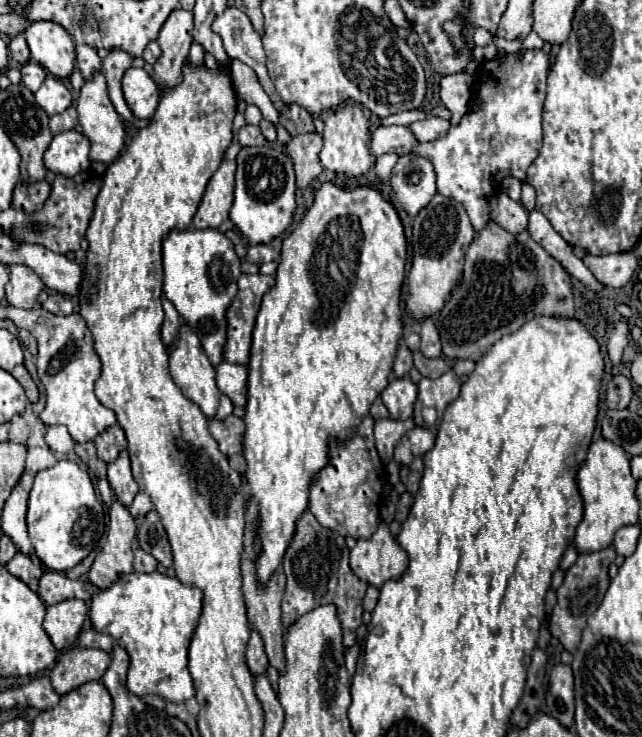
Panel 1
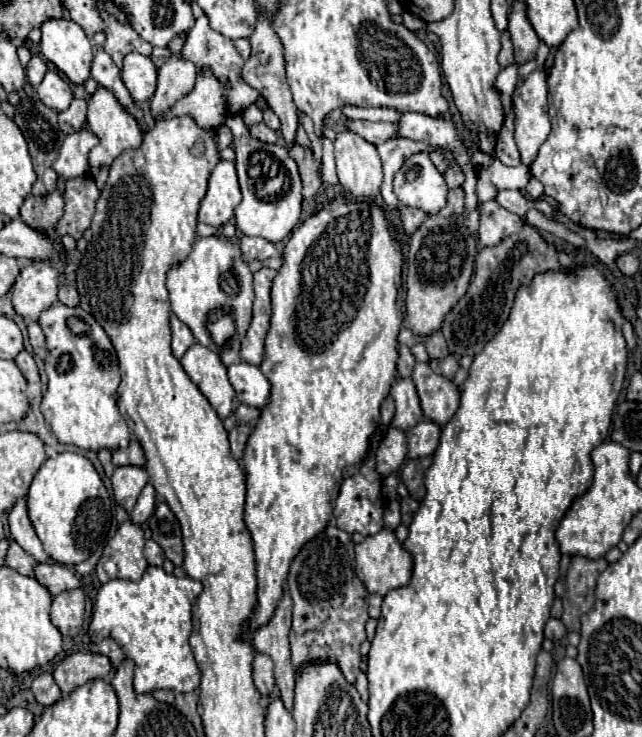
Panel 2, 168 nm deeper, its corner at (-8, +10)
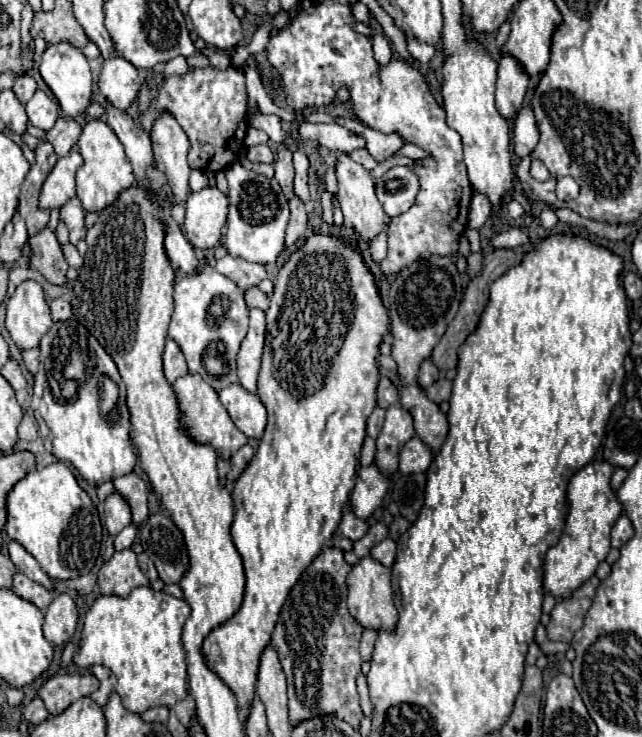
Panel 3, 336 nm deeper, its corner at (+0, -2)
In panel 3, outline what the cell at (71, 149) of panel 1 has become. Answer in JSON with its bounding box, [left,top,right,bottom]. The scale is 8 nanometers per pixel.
[39,150,83,208]

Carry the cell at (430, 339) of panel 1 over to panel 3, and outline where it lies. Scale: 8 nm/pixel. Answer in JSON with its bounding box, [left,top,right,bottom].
[417,358,439,388]

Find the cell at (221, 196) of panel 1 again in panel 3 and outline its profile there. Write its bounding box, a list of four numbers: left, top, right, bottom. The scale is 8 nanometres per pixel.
[185,186,229,250]

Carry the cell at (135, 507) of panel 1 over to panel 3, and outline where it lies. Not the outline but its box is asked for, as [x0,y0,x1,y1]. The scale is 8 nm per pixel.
[115,524,137,550]

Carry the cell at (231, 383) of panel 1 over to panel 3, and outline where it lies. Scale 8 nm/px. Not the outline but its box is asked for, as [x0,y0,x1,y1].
[219,384,267,438]

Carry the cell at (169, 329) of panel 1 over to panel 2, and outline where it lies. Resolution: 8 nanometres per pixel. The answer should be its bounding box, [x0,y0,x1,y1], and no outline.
[171,314,195,358]

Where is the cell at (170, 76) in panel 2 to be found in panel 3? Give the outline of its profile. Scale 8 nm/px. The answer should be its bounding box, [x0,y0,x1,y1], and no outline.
[149,112,191,202]

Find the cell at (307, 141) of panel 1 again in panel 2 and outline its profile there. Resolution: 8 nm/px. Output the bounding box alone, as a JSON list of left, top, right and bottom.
[289,144,321,200]

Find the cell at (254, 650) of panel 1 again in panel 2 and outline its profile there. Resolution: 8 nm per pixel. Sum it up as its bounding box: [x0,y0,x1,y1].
[253,652,275,696]

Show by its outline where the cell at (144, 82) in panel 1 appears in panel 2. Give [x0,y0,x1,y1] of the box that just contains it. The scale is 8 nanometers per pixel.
[121,52,157,102]

